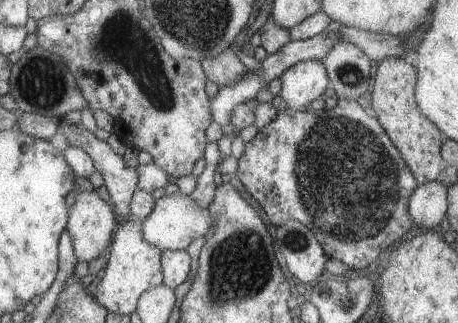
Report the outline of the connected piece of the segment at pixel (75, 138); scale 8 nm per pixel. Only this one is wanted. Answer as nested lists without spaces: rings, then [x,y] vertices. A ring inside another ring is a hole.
[[[61,120],[57,132],[62,133],[70,145],[80,147],[81,150],[84,150],[89,155],[89,158],[93,160],[93,166],[97,168],[95,172],[98,172],[102,179],[104,179],[109,201],[114,206],[115,214],[118,214],[120,222],[129,218],[129,203],[131,202],[132,194],[137,190],[138,183],[135,168],[126,166],[123,156],[114,154],[106,142],[98,140],[93,133],[87,132],[85,129],[76,129],[75,125],[68,125]]]

